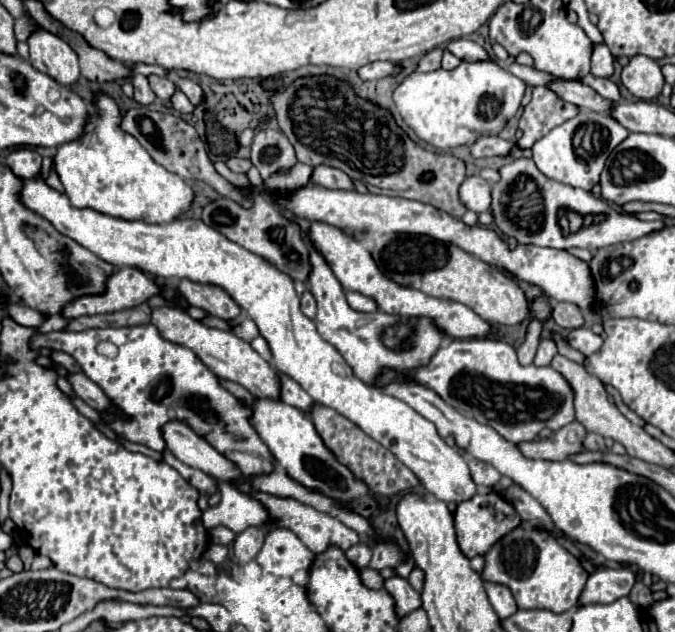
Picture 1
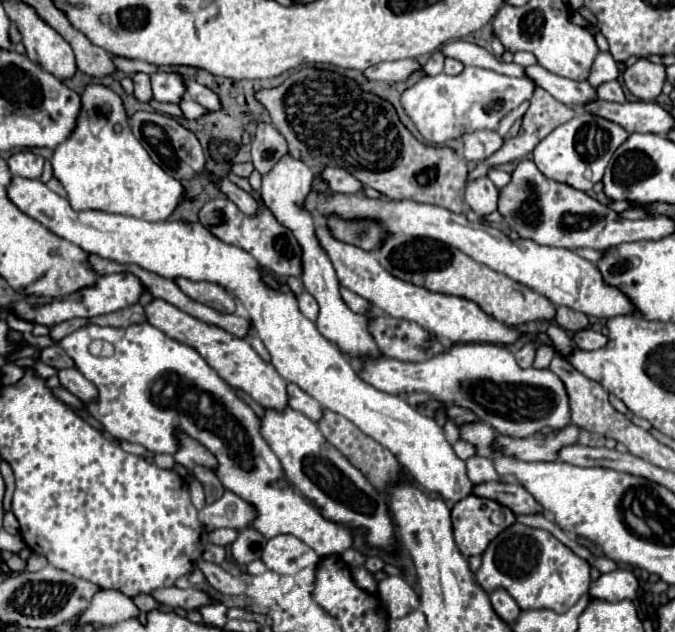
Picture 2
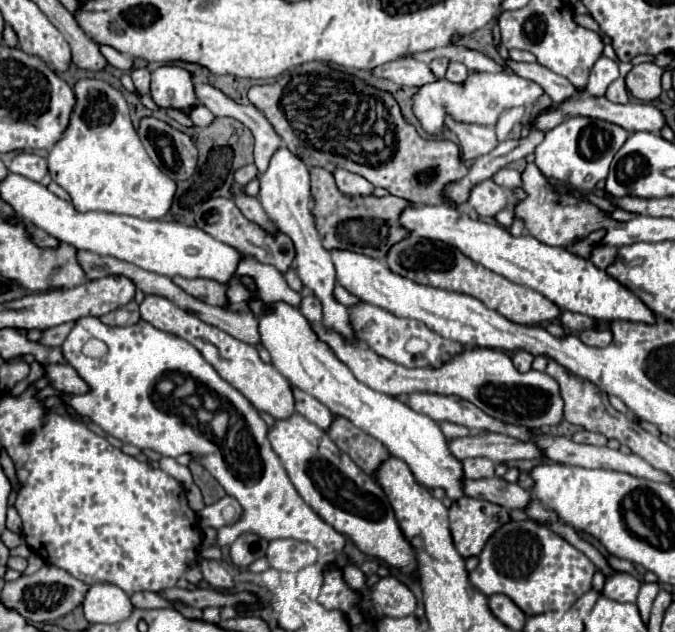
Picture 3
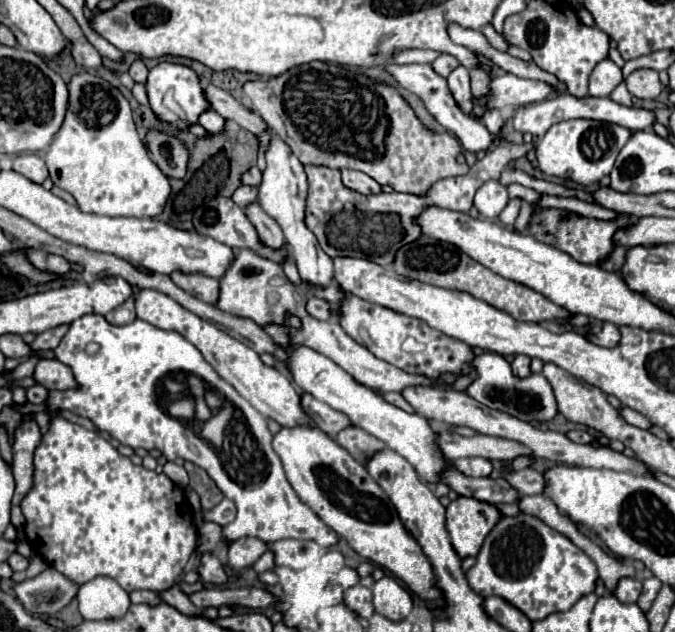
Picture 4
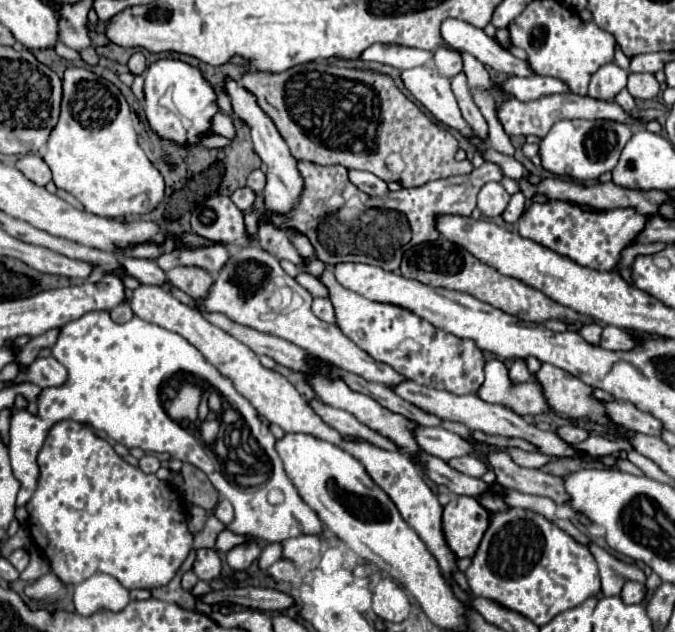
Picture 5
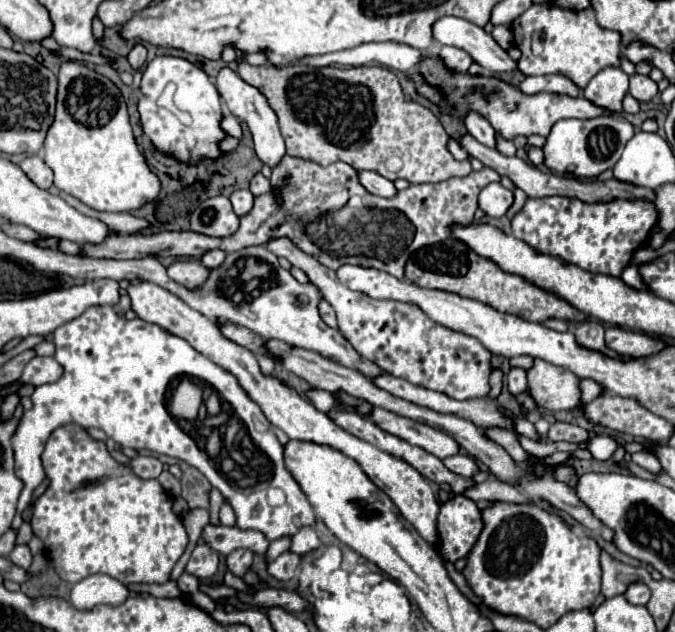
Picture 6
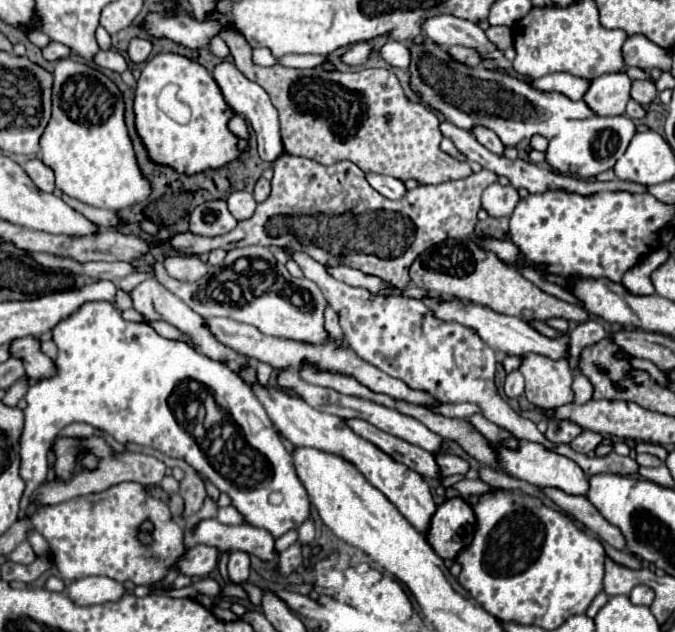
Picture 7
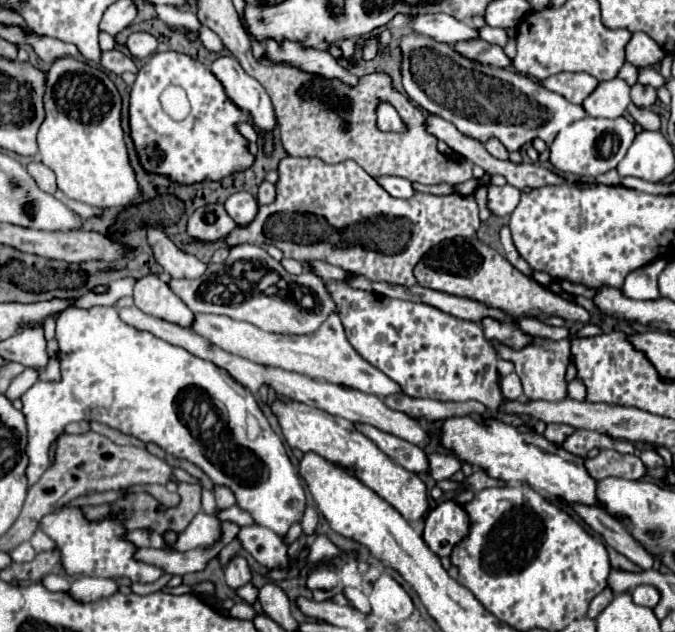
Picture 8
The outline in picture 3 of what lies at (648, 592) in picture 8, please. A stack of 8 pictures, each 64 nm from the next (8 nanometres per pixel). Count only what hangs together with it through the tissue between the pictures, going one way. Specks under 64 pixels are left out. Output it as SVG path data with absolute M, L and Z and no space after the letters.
M620 572L606 578L606 586L602 594L616 602L634 602L638 596L638 590L640 590L640 582L634 576Z

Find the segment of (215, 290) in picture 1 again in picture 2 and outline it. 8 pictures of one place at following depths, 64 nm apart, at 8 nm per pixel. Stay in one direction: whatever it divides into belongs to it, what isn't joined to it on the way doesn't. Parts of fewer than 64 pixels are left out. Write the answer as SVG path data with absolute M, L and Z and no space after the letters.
M176 278L176 284L184 294L188 294L192 300L208 304L210 308L216 308L218 312L234 312L234 298L218 284L212 282L192 282L186 278Z

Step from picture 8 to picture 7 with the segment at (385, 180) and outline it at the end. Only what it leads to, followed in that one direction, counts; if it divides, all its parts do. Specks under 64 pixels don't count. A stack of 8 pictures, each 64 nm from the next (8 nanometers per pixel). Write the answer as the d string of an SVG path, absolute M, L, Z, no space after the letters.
M366 174L366 176L368 176L368 182L372 184L372 188L376 188L382 196L386 196L390 200L400 200L408 192L404 182L398 178L382 176L382 174Z

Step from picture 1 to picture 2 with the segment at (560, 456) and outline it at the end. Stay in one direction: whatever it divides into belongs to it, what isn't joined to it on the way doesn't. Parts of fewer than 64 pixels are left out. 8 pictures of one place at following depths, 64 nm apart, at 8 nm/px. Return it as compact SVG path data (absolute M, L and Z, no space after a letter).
M570 424L566 426L558 436L550 434L546 438L540 436L530 436L530 438L512 438L496 432L496 442L494 448L502 452L504 456L512 456L524 462L552 462L556 460L556 452L564 444L574 444L578 438L580 428Z

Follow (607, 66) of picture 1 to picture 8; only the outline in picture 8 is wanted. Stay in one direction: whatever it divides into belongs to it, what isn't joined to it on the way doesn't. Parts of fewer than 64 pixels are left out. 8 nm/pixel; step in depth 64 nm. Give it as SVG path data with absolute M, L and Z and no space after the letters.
M614 78L608 82L600 82L600 88L592 92L582 102L582 108L588 116L600 116L600 118L618 118L626 112L626 106L630 104L630 88L624 84L624 80Z

